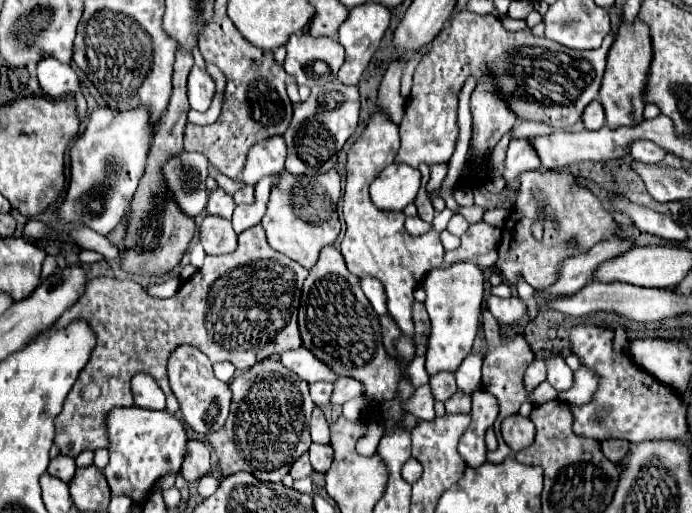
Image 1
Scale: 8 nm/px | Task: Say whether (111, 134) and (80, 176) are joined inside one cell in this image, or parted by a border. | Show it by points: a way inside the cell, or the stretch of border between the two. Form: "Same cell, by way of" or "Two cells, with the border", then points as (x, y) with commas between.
Same cell, by way of (82, 179)

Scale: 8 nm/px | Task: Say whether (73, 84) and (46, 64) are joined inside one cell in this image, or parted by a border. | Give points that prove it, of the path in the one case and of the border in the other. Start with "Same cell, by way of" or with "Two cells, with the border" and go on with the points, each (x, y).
Same cell, by way of (72, 78)

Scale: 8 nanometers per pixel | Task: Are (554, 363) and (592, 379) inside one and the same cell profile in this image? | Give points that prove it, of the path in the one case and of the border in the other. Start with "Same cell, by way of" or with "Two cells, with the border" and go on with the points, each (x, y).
Two cells, with the border (558, 393), (565, 392), (565, 390), (570, 390), (573, 387), (573, 384), (575, 383), (574, 371)

